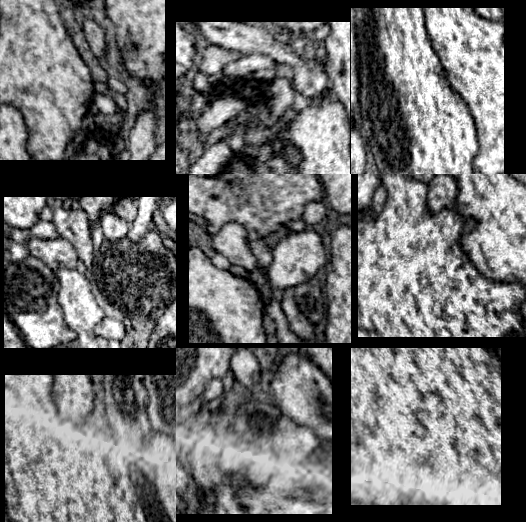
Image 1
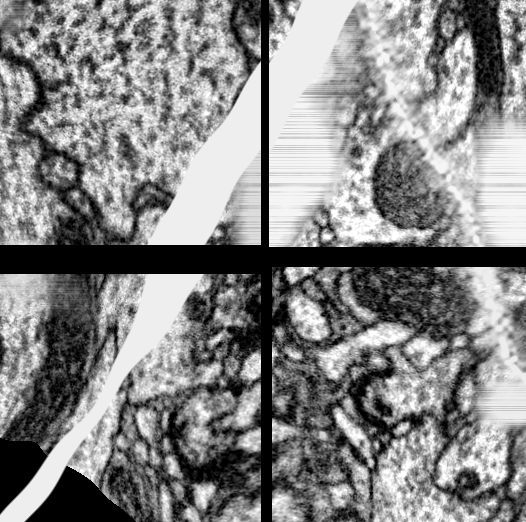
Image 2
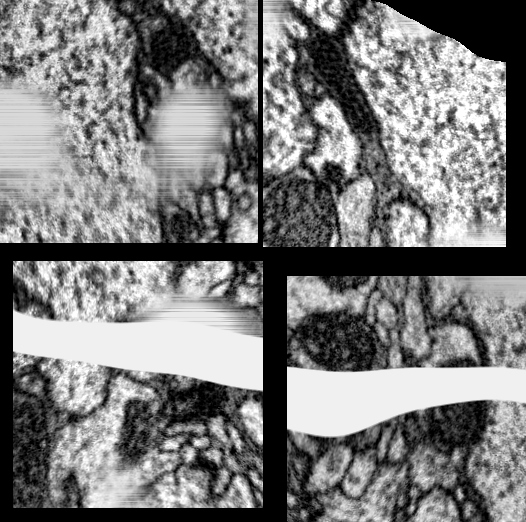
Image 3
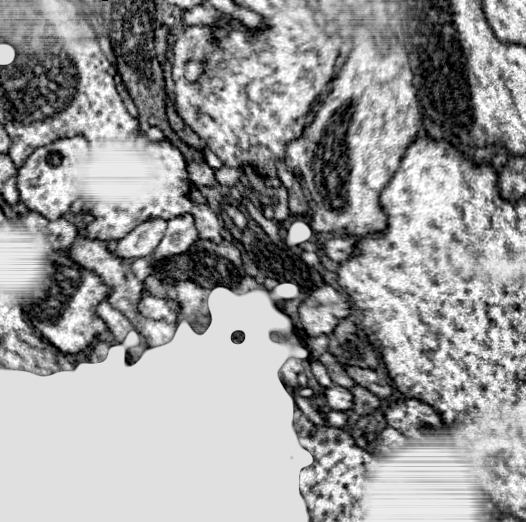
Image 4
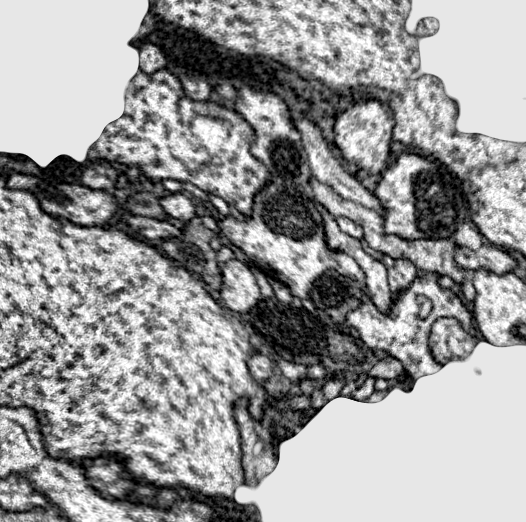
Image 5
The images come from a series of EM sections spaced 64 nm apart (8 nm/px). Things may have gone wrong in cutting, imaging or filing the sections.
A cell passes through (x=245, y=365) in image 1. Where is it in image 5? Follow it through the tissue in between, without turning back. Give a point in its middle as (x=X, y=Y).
(x=178, y=206)

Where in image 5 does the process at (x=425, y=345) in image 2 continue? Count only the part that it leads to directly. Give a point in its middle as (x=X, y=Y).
(x=403, y=273)

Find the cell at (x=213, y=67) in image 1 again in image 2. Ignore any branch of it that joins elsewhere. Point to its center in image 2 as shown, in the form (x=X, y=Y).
(x=202, y=490)

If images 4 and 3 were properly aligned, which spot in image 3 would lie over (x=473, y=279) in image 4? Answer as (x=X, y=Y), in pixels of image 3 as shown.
(x=63, y=227)

